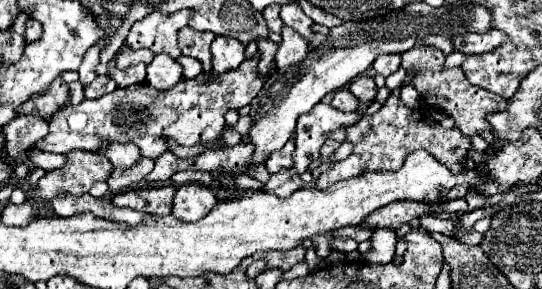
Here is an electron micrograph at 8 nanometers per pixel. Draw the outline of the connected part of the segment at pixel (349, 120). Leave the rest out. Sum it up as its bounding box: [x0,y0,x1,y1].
[292,104,362,174]

